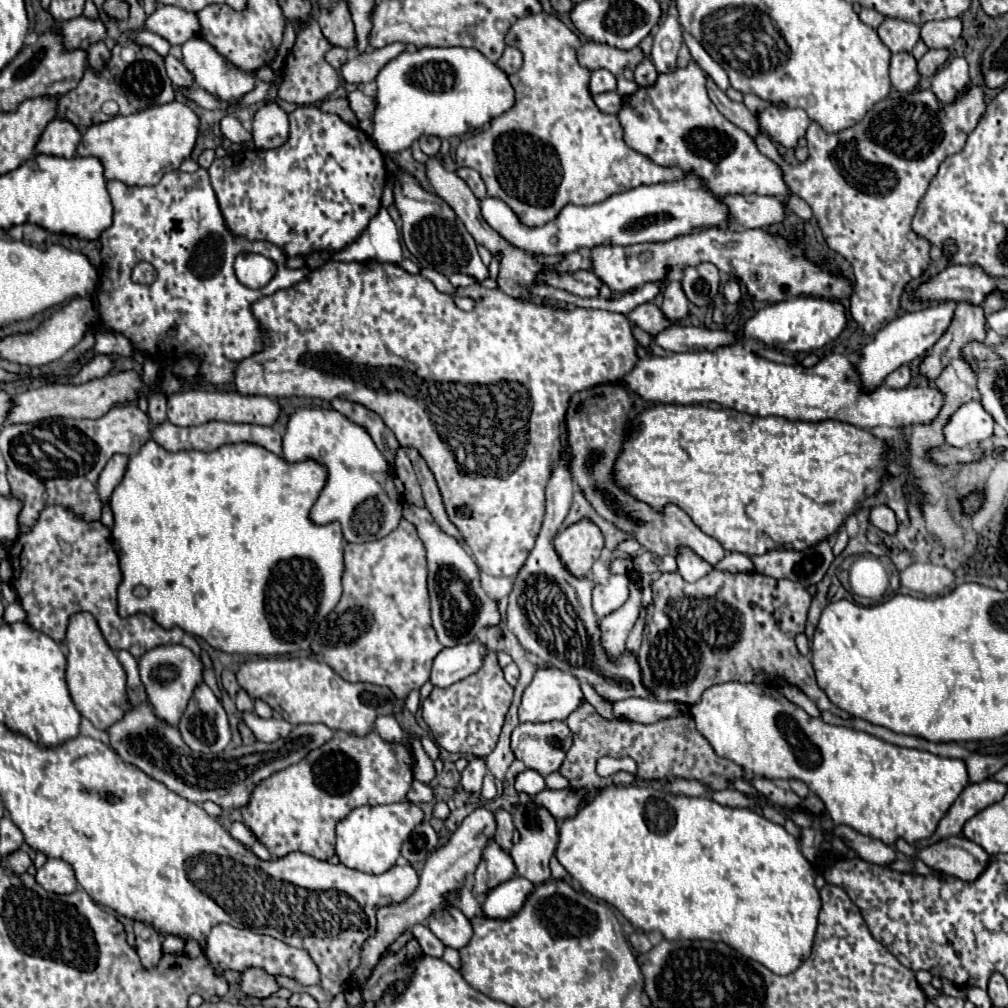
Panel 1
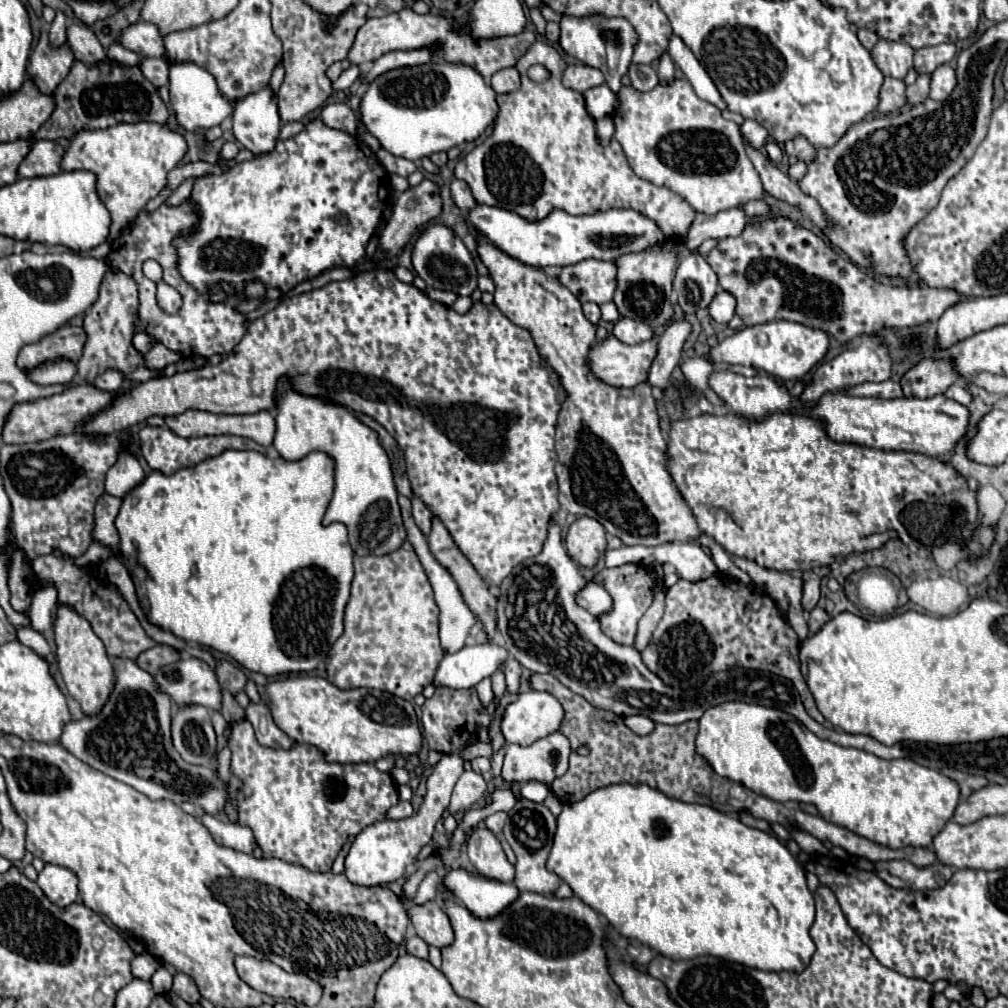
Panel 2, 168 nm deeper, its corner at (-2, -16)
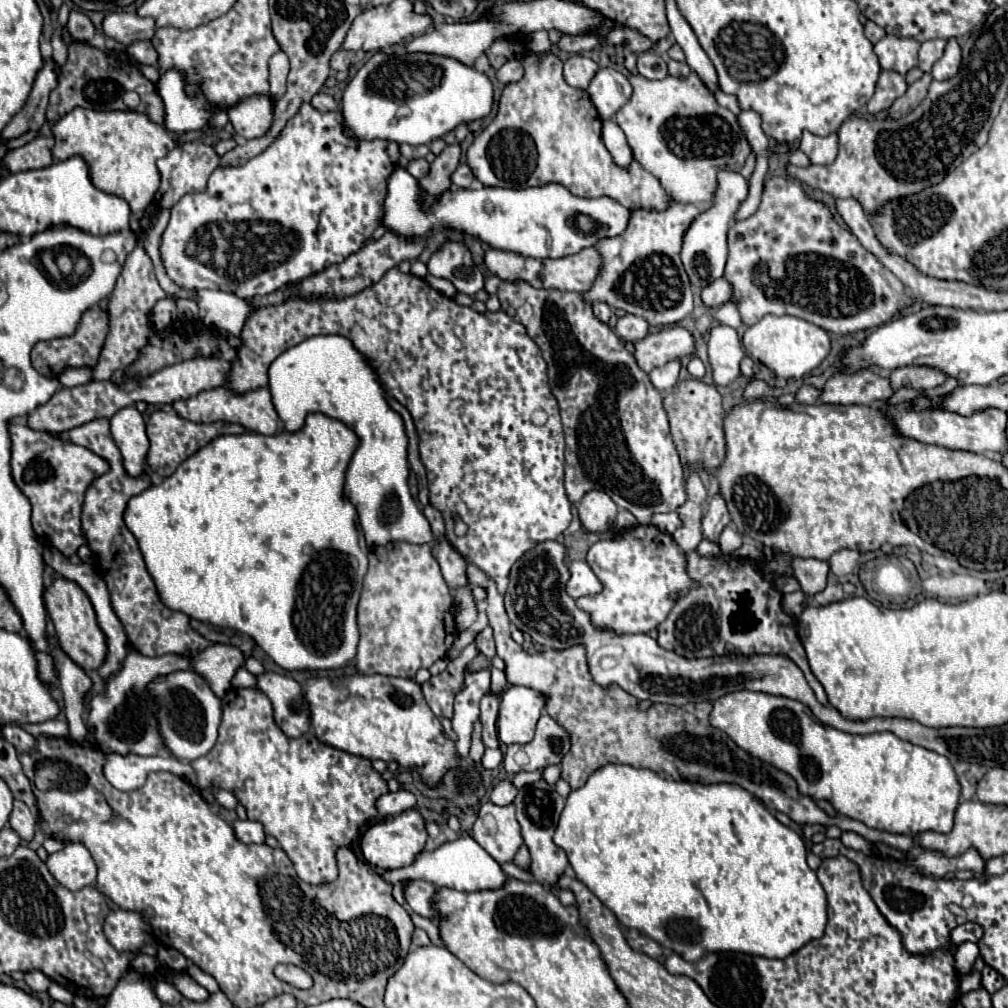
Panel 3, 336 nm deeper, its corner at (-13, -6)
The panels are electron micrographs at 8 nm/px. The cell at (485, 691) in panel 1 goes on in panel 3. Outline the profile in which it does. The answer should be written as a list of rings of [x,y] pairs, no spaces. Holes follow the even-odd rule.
[[[474,644],[468,645],[459,658],[451,660],[447,664],[447,668],[437,674],[431,676],[427,682],[421,684],[425,700],[429,704],[429,708],[433,710],[435,716],[439,718],[451,718],[453,716],[453,700],[455,694],[463,688],[463,668],[477,656],[478,652]]]

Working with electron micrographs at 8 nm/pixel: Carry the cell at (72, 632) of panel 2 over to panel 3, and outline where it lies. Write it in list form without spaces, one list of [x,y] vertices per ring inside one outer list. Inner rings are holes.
[[[57,576],[43,592],[43,602],[47,608],[47,614],[57,630],[57,638],[59,644],[63,648],[63,652],[77,662],[83,670],[97,670],[107,654],[107,642],[105,636],[101,632],[101,628],[97,626],[95,620],[95,610],[87,598],[87,594],[71,580]]]

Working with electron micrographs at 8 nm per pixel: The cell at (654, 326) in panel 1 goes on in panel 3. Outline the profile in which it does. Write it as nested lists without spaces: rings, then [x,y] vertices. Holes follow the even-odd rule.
[[[627,314],[623,318],[617,320],[617,326],[615,326],[615,334],[619,336],[619,340],[623,342],[639,342],[641,338],[645,338],[649,332],[649,324],[647,320],[639,318],[639,316],[633,316],[633,314]]]

